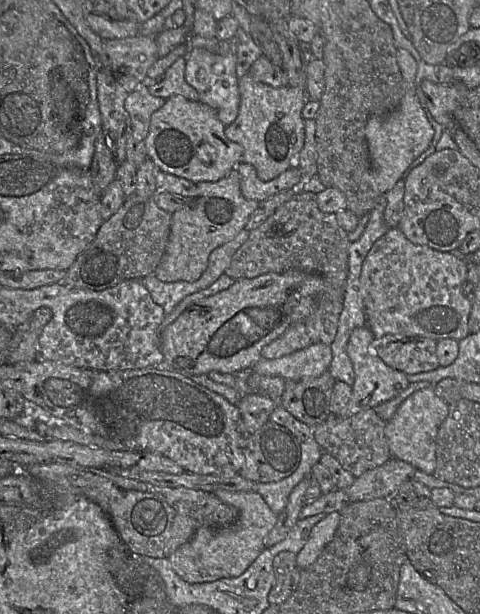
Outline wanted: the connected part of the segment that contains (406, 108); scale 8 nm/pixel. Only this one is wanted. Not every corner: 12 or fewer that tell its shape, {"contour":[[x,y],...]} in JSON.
{"contour":[[397,62],[400,104],[365,127],[376,192],[395,186],[434,129],[416,94],[417,63]]}

